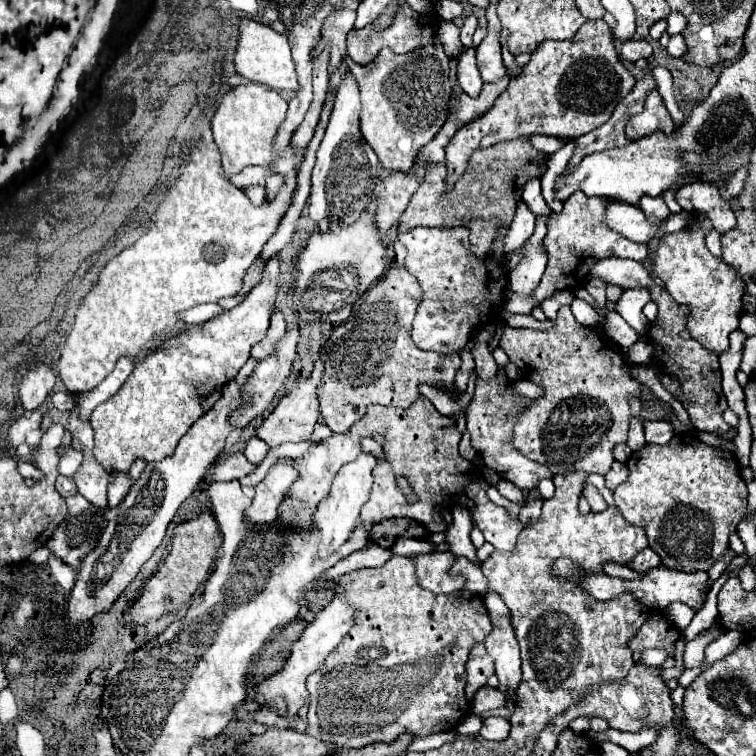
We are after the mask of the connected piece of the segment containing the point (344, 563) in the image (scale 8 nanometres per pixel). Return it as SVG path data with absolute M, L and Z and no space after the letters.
M372 543L368 549L362 549L362 551L356 551L352 553L350 557L342 559L340 563L336 563L330 571L324 573L324 577L330 577L330 579L338 579L342 577L344 573L350 573L354 569L362 569L362 567L378 567L378 565L384 565L394 553L390 549L384 549L376 543Z

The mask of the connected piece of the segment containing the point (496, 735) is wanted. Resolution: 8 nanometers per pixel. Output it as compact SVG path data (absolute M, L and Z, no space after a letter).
M488 717L482 721L480 735L488 741L504 741L510 733L510 723L502 717Z

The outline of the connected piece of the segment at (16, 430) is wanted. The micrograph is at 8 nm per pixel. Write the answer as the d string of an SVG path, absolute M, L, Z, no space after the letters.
M32 411L30 415L24 415L20 419L16 419L16 423L10 427L8 431L8 441L14 447L20 447L26 443L26 433L32 429L38 429L42 423L42 415L38 411Z

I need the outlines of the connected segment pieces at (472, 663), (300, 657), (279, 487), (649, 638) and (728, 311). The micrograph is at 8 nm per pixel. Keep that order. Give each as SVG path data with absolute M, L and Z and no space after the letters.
M476 643L468 655L466 663L466 673L468 673L468 685L466 685L466 697L472 701L474 693L486 685L488 677L494 675L494 659L490 659L484 643Z
M336 595L332 599L332 603L328 607L324 607L316 619L304 629L300 641L294 643L292 647L292 655L290 659L286 661L286 665L270 679L266 679L264 683L260 683L256 687L256 693L262 695L266 699L266 707L274 707L276 705L276 697L284 697L286 699L286 705L288 705L288 717L294 717L298 713L298 709L304 705L304 699L308 697L308 691L306 691L306 677L310 673L314 673L324 657L340 643L340 639L350 631L350 627L354 625L354 605L344 597L344 595Z
M278 461L270 467L266 477L256 485L256 497L246 509L250 523L272 523L278 517L278 507L286 499L286 491L298 479L296 467L286 461Z
M656 615L654 619L646 621L640 631L636 633L634 639L628 641L628 647L632 649L634 655L640 655L644 649L652 649L652 647L662 647L670 653L670 657L674 655L674 645L672 641L678 639L676 627L666 619Z
M694 213L692 221L690 221L690 225L686 229L678 231L678 233L664 235L660 239L660 247L658 247L658 257L656 257L656 263L654 263L654 271L666 283L666 289L672 295L672 299L678 305L688 307L688 323L686 323L686 329L690 331L690 335L696 341L700 341L704 347L722 353L722 351L726 351L730 347L730 339L728 337L730 337L732 331L738 329L738 319L744 313L742 311L742 297L746 293L746 283L738 275L738 271L734 271L724 261L714 259L714 255L708 251L708 247L704 243L704 237L708 235L708 231L712 231L710 219L706 215L702 215L702 213Z

